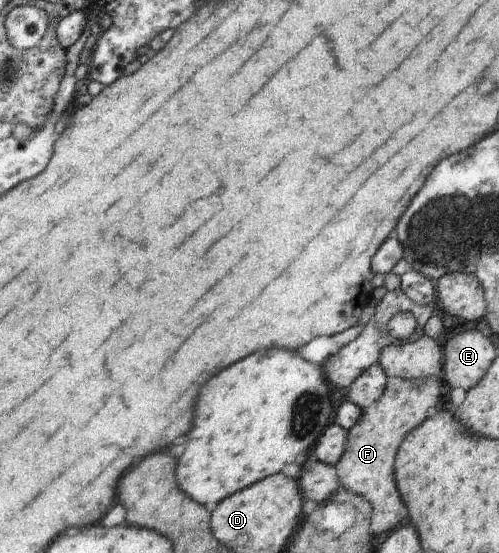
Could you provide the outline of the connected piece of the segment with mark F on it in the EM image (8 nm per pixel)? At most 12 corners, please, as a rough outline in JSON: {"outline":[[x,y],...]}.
{"outline":[[390,376],[348,430],[343,488],[373,506],[373,536],[409,509],[395,455],[445,390],[438,378]]}

